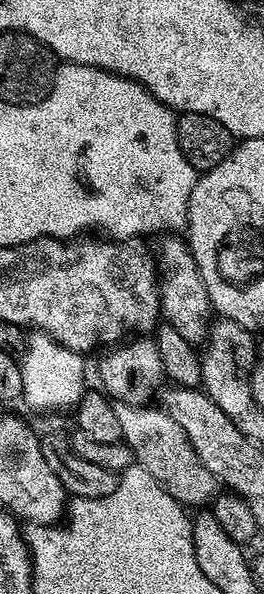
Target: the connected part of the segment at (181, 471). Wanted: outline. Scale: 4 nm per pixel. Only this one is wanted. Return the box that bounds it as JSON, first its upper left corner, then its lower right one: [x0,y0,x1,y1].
[113,401,219,507]

